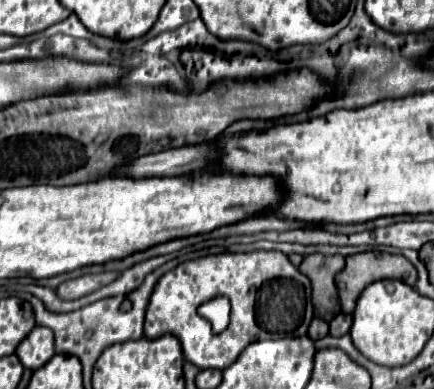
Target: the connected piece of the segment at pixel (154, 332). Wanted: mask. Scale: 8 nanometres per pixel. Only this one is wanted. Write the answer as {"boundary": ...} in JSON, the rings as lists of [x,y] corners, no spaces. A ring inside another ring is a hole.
{"boundary":[[[251,252],[251,254],[215,254],[179,264],[175,270],[167,272],[155,292],[151,294],[147,314],[145,314],[145,338],[159,338],[163,334],[173,334],[181,340],[185,360],[197,368],[217,368],[225,370],[231,366],[239,354],[259,338],[261,328],[275,338],[283,336],[305,336],[313,320],[311,302],[311,282],[303,276],[285,254],[281,252]],[[259,290],[259,294],[257,294]],[[217,296],[227,296],[231,302],[231,322],[229,326],[213,334],[211,324],[197,314],[197,308]],[[257,298],[257,306],[255,306]]]}

